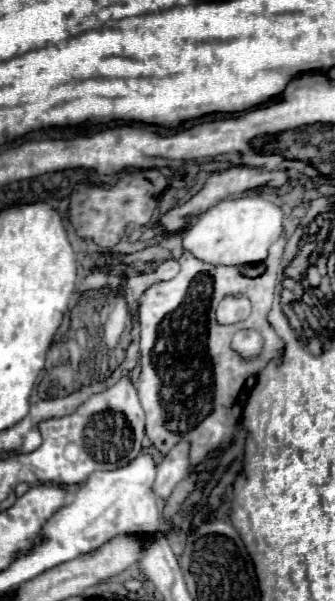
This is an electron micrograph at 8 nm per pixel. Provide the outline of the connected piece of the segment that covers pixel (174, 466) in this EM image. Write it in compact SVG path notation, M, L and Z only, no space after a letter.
M180 442L176 444L158 464L158 472L156 472L156 480L154 480L154 494L158 494L160 498L168 498L174 490L174 486L188 476L190 470L190 458L188 458L188 442Z

